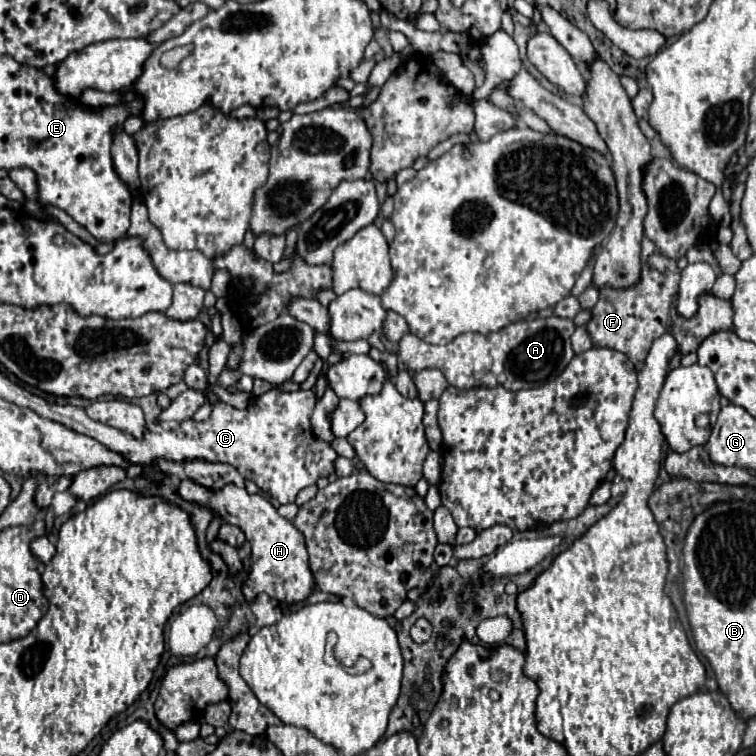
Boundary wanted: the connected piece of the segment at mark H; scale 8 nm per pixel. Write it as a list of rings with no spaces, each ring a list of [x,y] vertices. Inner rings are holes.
[[[190,479],[182,481],[180,495],[188,501],[196,501],[212,509],[224,521],[238,525],[244,531],[248,543],[252,545],[252,569],[242,585],[242,593],[248,603],[254,603],[260,593],[270,595],[270,599],[276,599],[280,605],[294,605],[310,597],[316,587],[316,581],[308,565],[304,535],[292,525],[292,521],[278,515],[278,511],[266,497],[250,495],[246,489],[240,489],[236,485],[226,485],[226,489],[212,493]]]

